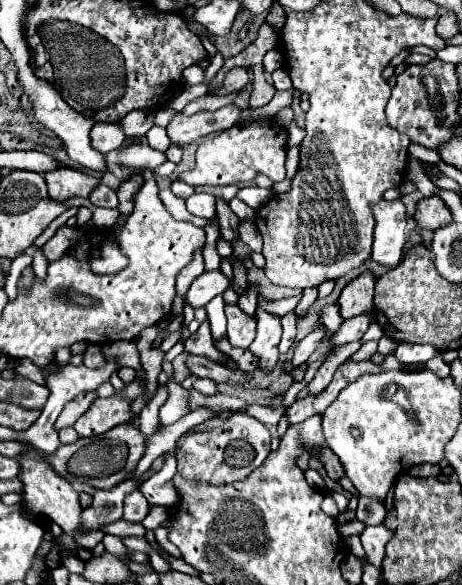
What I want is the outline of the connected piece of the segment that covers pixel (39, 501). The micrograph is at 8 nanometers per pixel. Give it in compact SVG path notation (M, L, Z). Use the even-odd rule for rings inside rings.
M26 454L18 460L22 464L22 472L20 472L20 480L24 484L24 506L32 512L32 514L44 514L48 516L52 522L56 522L64 532L68 534L74 534L76 542L82 546L82 548L88 548L92 550L96 546L96 542L100 542L100 538L104 538L104 532L98 530L98 532L86 532L86 534L78 534L78 528L80 528L80 512L82 512L82 506L78 502L78 492L72 488L72 484L68 480L64 480L62 476L58 476L48 462L40 460L38 456L34 454Z

